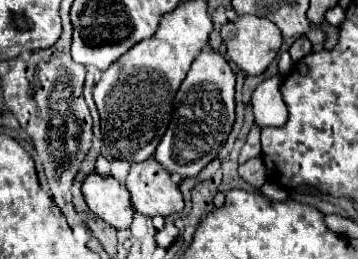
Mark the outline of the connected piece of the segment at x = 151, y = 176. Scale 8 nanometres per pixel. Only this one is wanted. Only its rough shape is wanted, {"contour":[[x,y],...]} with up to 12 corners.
{"contour":[[150,156],[132,164],[126,186],[146,216],[184,208],[172,174]]}

